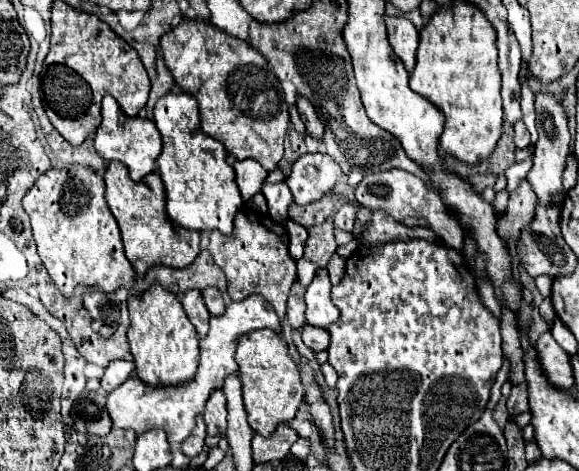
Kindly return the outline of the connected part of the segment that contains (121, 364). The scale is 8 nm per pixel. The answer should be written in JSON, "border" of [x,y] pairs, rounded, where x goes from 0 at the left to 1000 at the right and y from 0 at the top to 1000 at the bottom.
{"border":[[[197,764],[187,773],[180,798],[176,798],[176,824],[183,832],[204,824],[218,803],[228,798],[228,786],[231,786],[231,769],[221,769],[221,764]]]}

